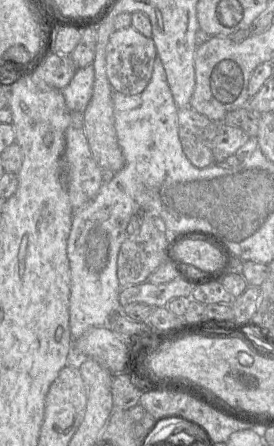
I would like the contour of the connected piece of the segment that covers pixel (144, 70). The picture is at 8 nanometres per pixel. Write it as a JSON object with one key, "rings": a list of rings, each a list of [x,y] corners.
{"rings":[[[132,26],[115,31],[106,48],[106,74],[114,91],[125,95],[142,93],[152,77],[156,57],[157,50],[151,37],[145,37]]]}

